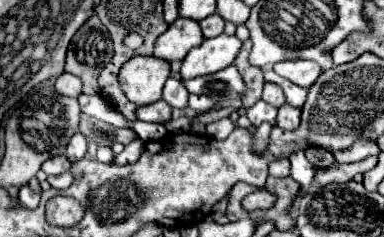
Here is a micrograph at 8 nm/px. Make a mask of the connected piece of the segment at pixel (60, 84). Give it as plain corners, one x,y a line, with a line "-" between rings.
62,74
56,78
56,88
64,96
78,96
78,92
82,92
82,82
72,74

